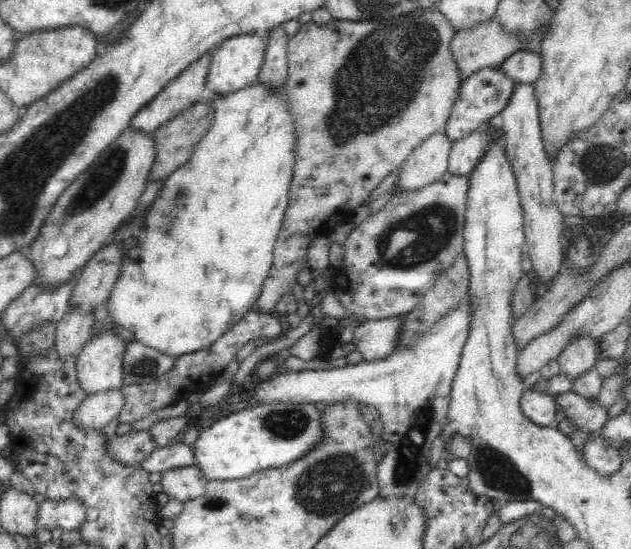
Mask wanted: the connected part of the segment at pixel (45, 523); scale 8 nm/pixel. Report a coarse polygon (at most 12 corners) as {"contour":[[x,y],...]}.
{"contour":[[77,498],[37,503],[35,531],[75,530],[85,519]]}

